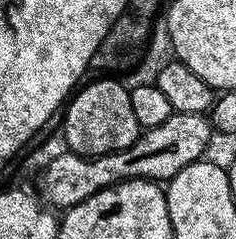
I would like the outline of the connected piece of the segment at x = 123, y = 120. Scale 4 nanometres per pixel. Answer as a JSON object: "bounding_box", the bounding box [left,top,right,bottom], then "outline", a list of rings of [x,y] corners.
{"bounding_box":[62,76,141,158],"outline":[[[103,76],[100,78],[103,78],[100,82],[89,83],[90,81],[88,81],[66,103],[65,113],[62,115],[62,118],[64,117],[63,134],[67,137],[66,149],[72,154],[80,154],[82,158],[116,154],[118,150],[124,150],[134,144],[141,133],[137,119],[133,116],[130,89],[127,86],[123,87],[119,82],[114,82],[111,79],[114,77]]]}

